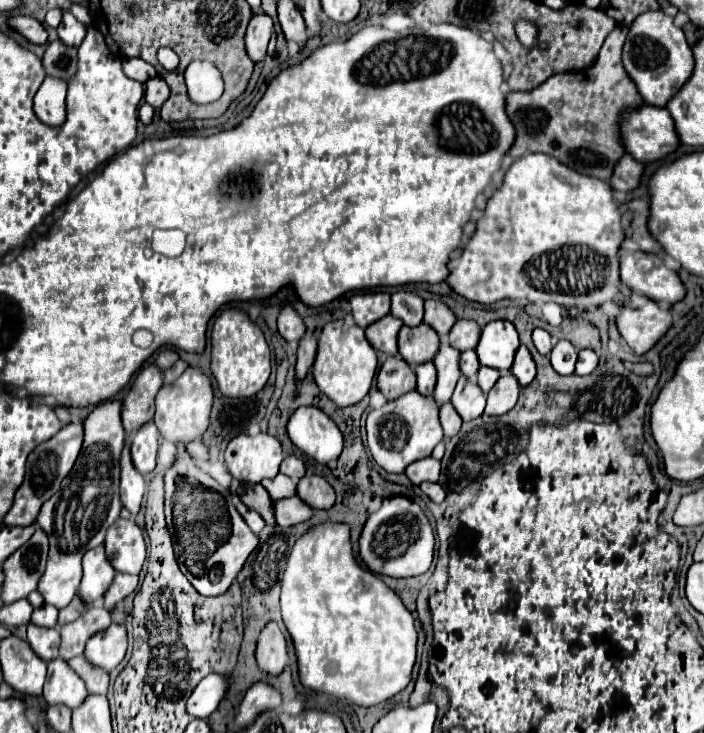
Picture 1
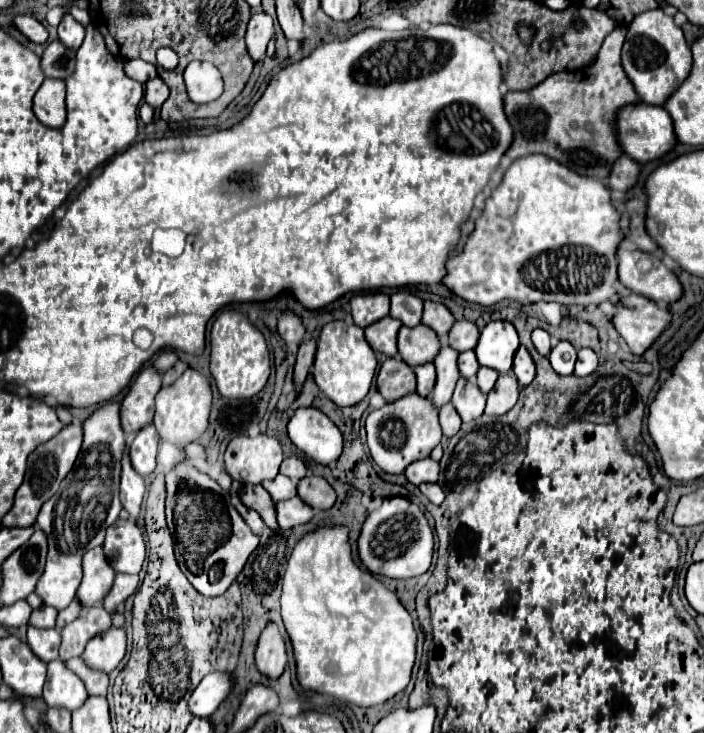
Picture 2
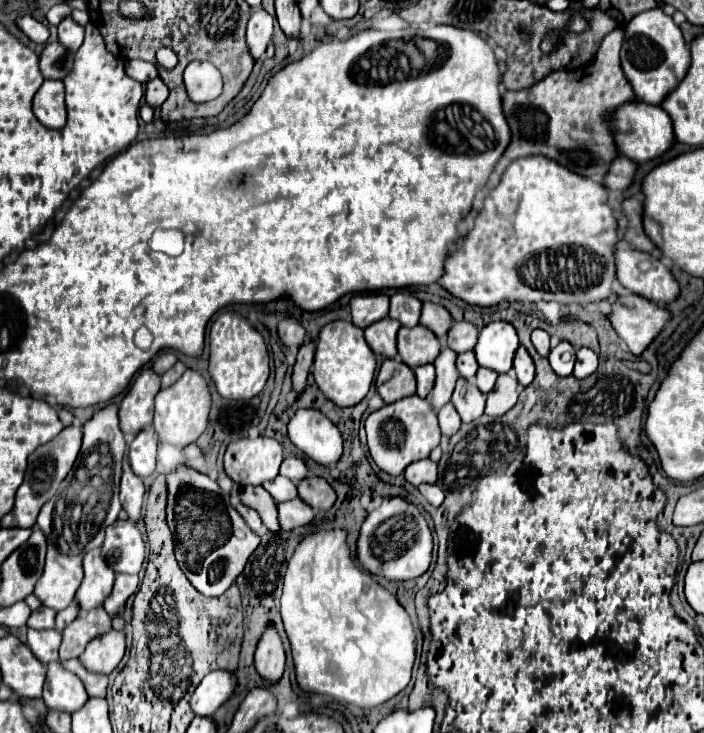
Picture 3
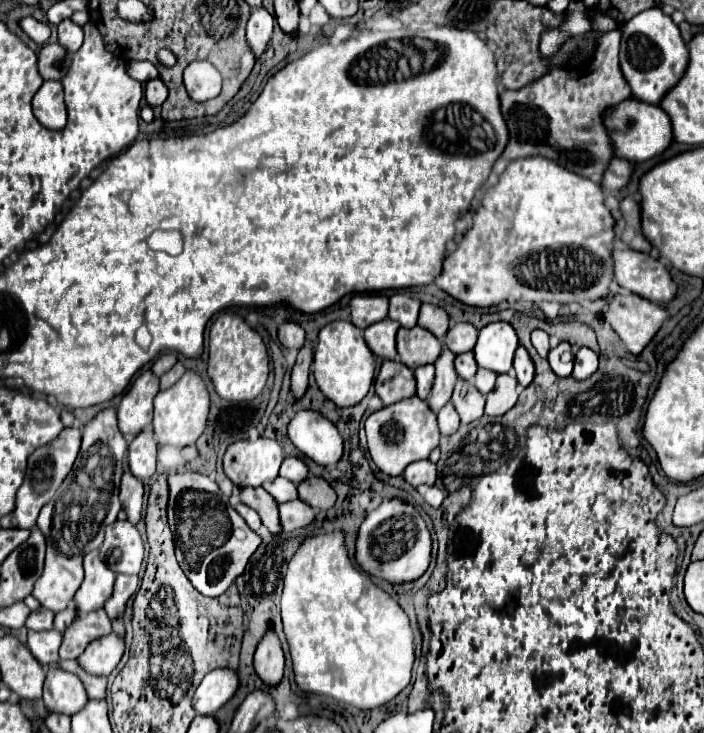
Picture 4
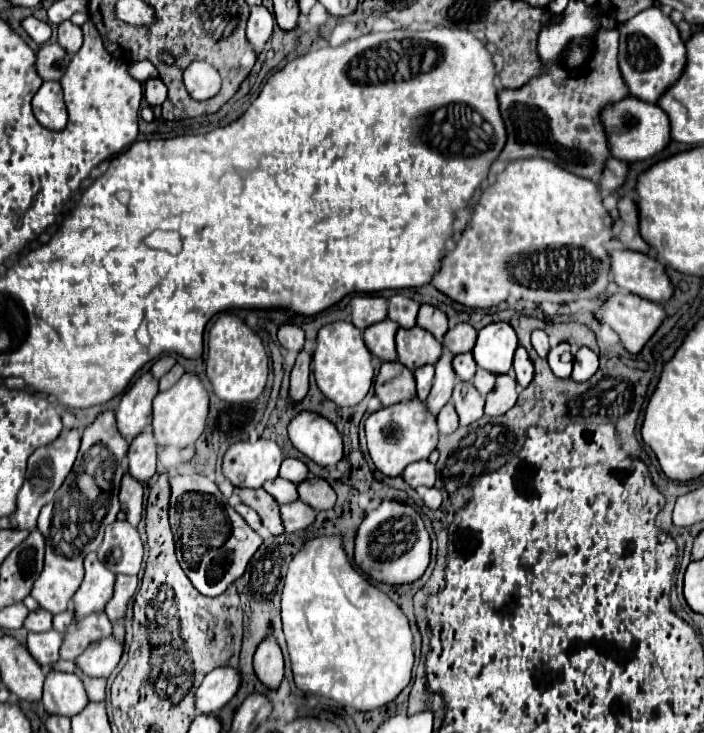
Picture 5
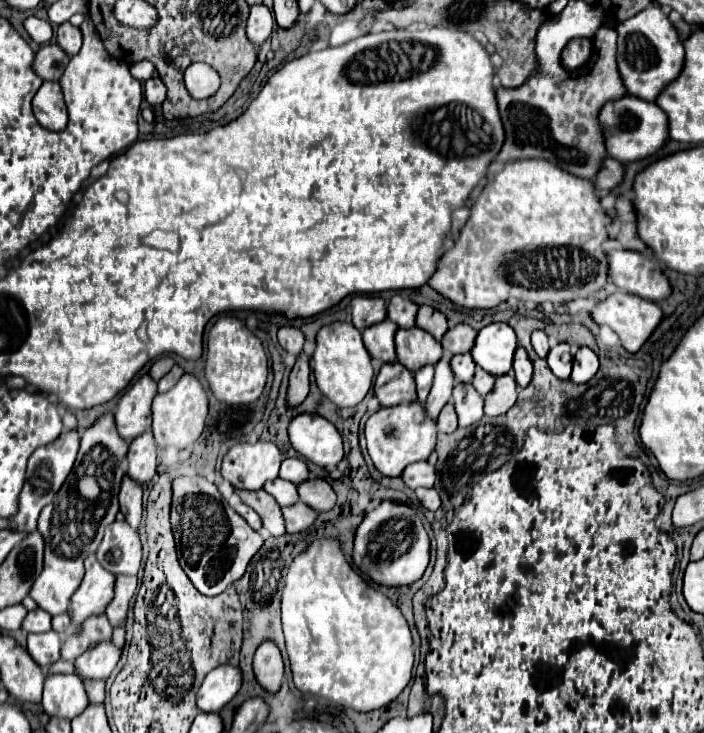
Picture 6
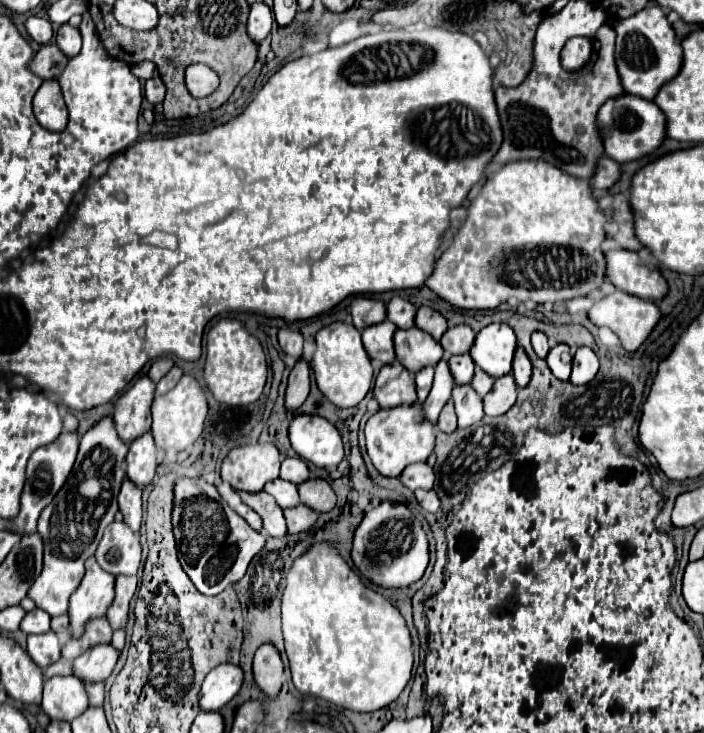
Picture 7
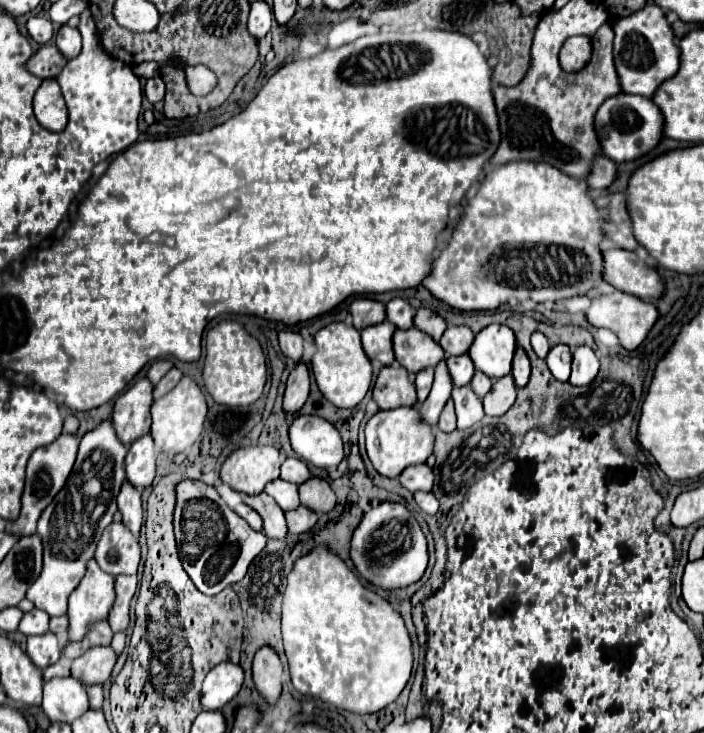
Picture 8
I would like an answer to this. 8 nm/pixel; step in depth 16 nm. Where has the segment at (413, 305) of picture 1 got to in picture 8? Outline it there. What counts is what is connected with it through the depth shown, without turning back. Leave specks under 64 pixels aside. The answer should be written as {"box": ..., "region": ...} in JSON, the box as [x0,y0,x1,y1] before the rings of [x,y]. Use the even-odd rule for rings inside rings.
{"box":[386,296,416,330],"region":[[[398,296],[392,298],[386,306],[386,318],[402,330],[408,330],[414,326],[414,322],[412,322],[414,314],[416,314],[416,310],[410,306],[410,302],[404,298],[398,298]]]}

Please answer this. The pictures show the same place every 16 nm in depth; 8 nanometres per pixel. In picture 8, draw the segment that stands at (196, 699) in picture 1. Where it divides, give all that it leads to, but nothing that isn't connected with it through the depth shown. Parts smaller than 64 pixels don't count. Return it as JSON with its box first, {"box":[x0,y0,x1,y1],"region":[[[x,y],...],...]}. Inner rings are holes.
{"box":[200,662,244,710],"region":[[[224,662],[208,672],[200,692],[200,704],[204,710],[220,710],[228,704],[242,686],[244,672],[238,664]]]}

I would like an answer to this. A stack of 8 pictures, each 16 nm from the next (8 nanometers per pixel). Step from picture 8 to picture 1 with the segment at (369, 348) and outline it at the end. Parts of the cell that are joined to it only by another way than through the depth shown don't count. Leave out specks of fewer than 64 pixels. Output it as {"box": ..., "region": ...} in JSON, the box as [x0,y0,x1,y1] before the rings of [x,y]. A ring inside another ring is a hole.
{"box":[366,316,402,356],"region":[[[384,316],[380,320],[376,320],[374,324],[370,324],[366,328],[366,338],[368,342],[380,350],[380,352],[386,352],[390,356],[394,356],[398,352],[398,344],[396,344],[396,338],[398,338],[398,330],[402,328],[402,320],[396,318],[396,316]]]}

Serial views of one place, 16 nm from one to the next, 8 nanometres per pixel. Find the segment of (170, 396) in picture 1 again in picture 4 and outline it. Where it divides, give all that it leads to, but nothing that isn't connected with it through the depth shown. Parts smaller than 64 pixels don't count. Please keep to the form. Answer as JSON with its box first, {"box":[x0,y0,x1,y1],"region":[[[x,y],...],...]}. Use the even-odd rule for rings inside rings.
{"box":[152,370,210,448],"region":[[[186,370],[184,376],[174,386],[160,390],[154,398],[154,424],[152,426],[154,426],[158,442],[172,444],[178,448],[194,444],[206,428],[208,410],[210,410],[210,392],[206,388],[206,382],[202,380],[198,372]]]}

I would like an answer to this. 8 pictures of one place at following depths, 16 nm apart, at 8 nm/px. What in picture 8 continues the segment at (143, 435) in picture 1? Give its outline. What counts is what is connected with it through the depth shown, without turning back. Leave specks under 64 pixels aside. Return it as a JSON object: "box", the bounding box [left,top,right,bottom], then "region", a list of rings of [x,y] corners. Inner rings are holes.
{"box":[126,434,156,490],"region":[[[144,434],[136,442],[130,444],[126,454],[126,476],[136,484],[136,488],[144,490],[152,484],[156,474],[156,448],[150,434]]]}

